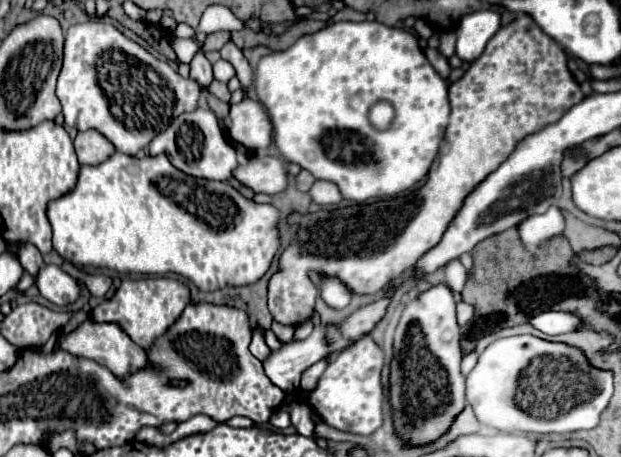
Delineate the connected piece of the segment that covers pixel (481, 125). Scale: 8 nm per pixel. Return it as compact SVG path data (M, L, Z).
M518 17L510 25L502 27L488 41L482 57L478 57L458 81L450 83L448 97L452 111L446 127L446 137L436 161L428 171L428 179L420 189L368 205L320 209L316 213L298 217L298 223L300 227L304 227L304 233L310 235L310 241L304 243L298 239L282 253L280 271L272 277L268 287L268 309L278 323L298 325L310 319L310 315L314 313L318 287L306 275L308 269L340 277L352 293L372 295L396 277L400 277L406 269L414 267L426 251L440 243L446 227L460 211L464 199L476 189L476 185L480 185L494 169L498 169L498 165L506 161L506 157L526 135L536 133L550 123L556 123L570 107L584 99L584 93L570 75L566 67L566 53L560 49L560 45L552 37L548 37L536 23L532 23L532 17Z

